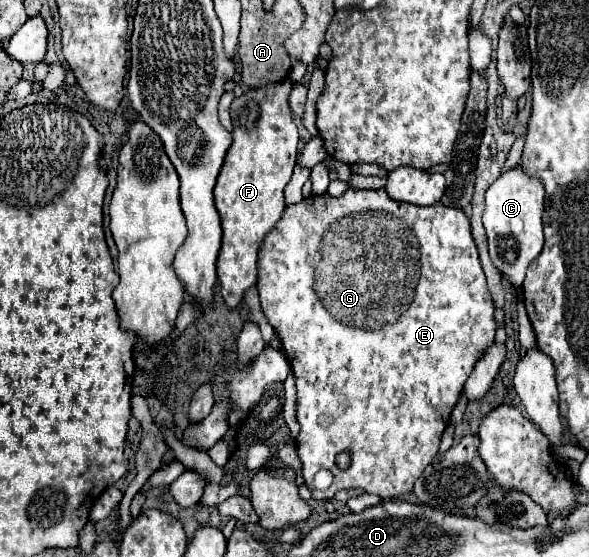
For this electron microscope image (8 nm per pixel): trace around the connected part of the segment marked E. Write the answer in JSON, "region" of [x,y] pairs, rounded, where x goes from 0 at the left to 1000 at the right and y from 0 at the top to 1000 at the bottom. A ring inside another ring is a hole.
{"region":[[[593,336],[579,354],[562,354],[562,350],[528,350],[528,354],[521,354],[521,357],[514,357],[514,361],[508,361],[508,364],[501,364],[501,368],[487,368],[484,372],[484,379],[480,379],[480,386],[477,386],[477,393],[470,397],[470,404],[463,408],[463,415],[457,418],[457,422],[450,422],[450,433],[447,433],[447,440],[443,440],[443,451],[440,451],[440,465],[436,465],[440,472],[436,472],[436,483],[440,483],[440,490],[436,490],[436,522],[443,526],[443,555],[447,555],[447,562],[450,562],[450,569],[453,569],[453,576],[460,580],[460,587],[467,591],[467,598],[474,601],[474,612],[477,612],[477,630],[484,634],[484,645],[491,645],[491,655],[494,655],[494,666],[497,666],[497,673],[501,673],[501,688],[504,688],[504,756],[508,756],[508,763],[511,763],[511,774],[508,774],[508,781],[504,781],[504,810],[508,810],[508,820],[511,820],[511,831],[514,831],[514,860],[518,860],[518,867],[521,867],[521,874],[531,874],[531,856],[535,856],[535,849],[542,846],[542,842],[555,842],[555,846],[562,846],[565,849],[565,867],[559,871],[559,878],[552,878],[552,882],[538,882],[535,874],[528,878],[528,885],[531,885],[531,892],[535,896],[565,896],[565,889],[572,885],[572,882],[579,882],[579,878],[596,878],[596,874],[613,874],[613,878],[620,878],[623,885],[637,885],[637,889],[643,889],[647,896],[667,896],[667,892],[677,892],[677,889],[688,889],[688,885],[694,885],[698,878],[701,878],[701,867],[715,856],[715,849],[718,849],[718,842],[732,831],[732,824],[742,817],[742,810],[745,810],[745,788],[749,788],[749,777],[756,774],[756,767],[762,763],[762,745],[766,745],[766,738],[769,738],[769,731],[772,731],[772,724],[776,724],[776,716],[779,716],[779,709],[783,709],[783,702],[786,702],[786,688],[793,684],[793,677],[800,673],[800,666],[803,666],[803,659],[806,659],[806,652],[810,652],[810,645],[820,637],[820,630],[823,630],[823,623],[827,619],[834,619],[837,616],[837,609],[840,609],[840,569],[837,569],[837,558],[840,558],[840,548],[837,548],[837,537],[834,537],[834,526],[827,522],[827,508],[823,508],[823,494],[820,494],[820,483],[817,483],[817,472],[813,472],[813,458],[810,458],[810,443],[806,443],[806,433],[803,433],[803,425],[800,425],[800,408],[796,408],[796,393],[793,393],[793,386],[783,379],[783,375],[772,375],[772,372],[756,372],[752,364],[739,364],[739,368],[732,368],[732,372],[708,372],[708,368],[698,368],[698,364],[681,364],[681,361],[667,361],[667,357],[660,357],[660,350],[657,350],[657,343],[654,339],[640,339],[640,343],[620,343],[620,339],[599,339],[599,336]],[[637,379],[643,379],[643,382],[657,382],[657,386],[671,386],[677,397],[688,397],[688,404],[691,408],[681,408],[681,400],[667,400],[667,393],[626,393],[626,386],[606,386],[606,393],[582,393],[582,390],[589,390],[589,386],[603,386],[603,382],[637,382]],[[694,415],[694,422],[701,422],[701,436],[708,436],[708,501],[694,501],[694,508],[701,508],[701,537],[694,537],[694,551],[688,551],[688,558],[681,558],[681,573],[667,573],[667,580],[647,580],[647,587],[640,587],[640,594],[620,594],[620,587],[593,587],[593,580],[579,580],[579,573],[565,573],[565,566],[559,566],[559,551],[552,551],[552,544],[545,544],[545,530],[538,530],[538,497],[545,497],[545,490],[548,487],[579,487],[579,483],[589,483],[589,487],[616,487],[620,483],[620,465],[626,465],[626,454],[620,454],[620,451],[633,451],[633,458],[643,458],[643,433],[654,433],[654,425],[660,422],[660,418],[691,418]],[[613,422],[630,422],[630,443],[623,443],[626,436],[613,436]],[[586,429],[589,429],[589,436],[596,436],[596,440],[606,440],[606,443],[589,443],[589,451],[586,451],[586,472],[582,469],[576,469],[576,458],[582,454],[579,447],[572,451],[569,443],[586,443]],[[596,447],[616,447],[616,454],[620,454],[620,461],[613,465],[613,458],[610,458],[610,451],[603,451],[603,458],[599,458],[599,465],[596,465]],[[579,810],[596,810],[596,835],[586,842],[586,846],[579,846],[576,838],[572,838],[572,831],[569,831],[569,820],[579,813]]]}

